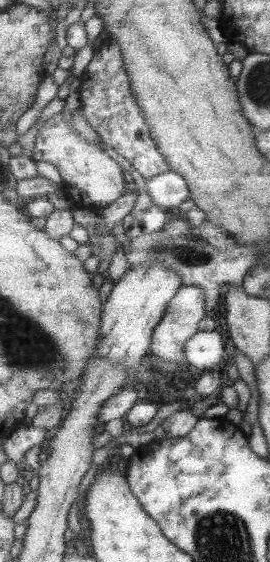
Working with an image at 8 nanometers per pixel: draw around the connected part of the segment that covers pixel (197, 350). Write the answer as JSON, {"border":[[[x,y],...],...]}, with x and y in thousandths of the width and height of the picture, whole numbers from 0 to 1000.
{"border":[[[744,589],[693,610],[693,635],[704,649],[744,662],[796,657],[826,639],[833,621],[833,600],[811,589]]]}

